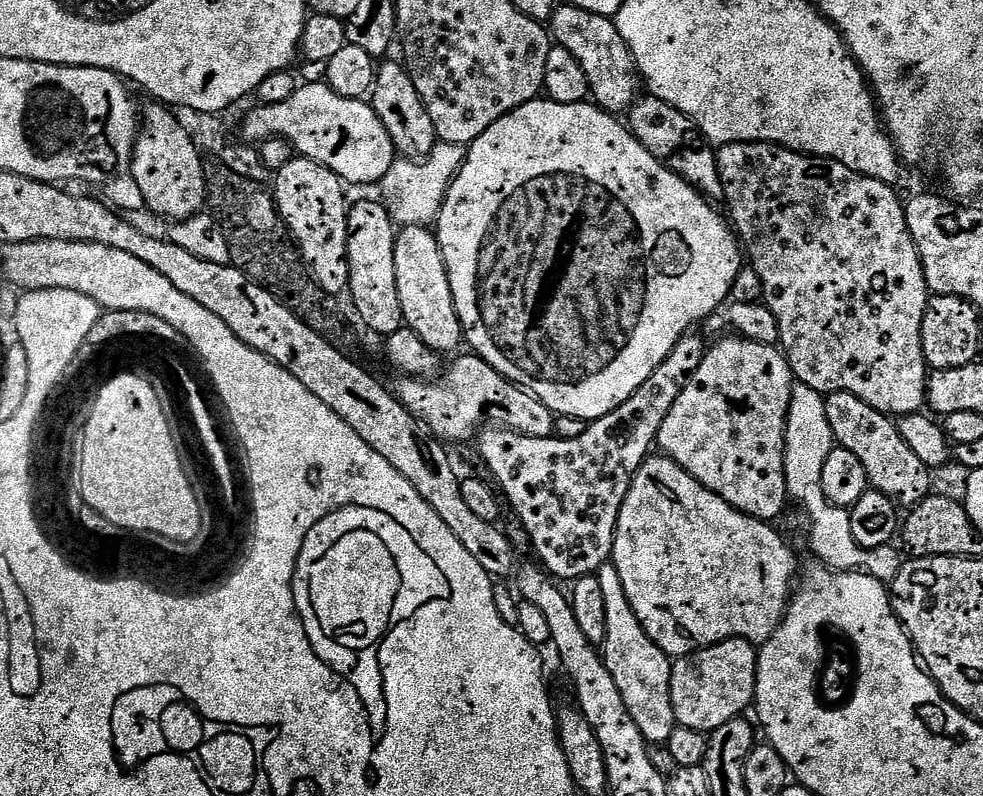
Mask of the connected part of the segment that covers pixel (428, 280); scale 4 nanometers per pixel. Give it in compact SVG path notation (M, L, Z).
M428 226L401 227L394 246L394 274L398 278L398 302L402 306L404 323L435 352L455 353L462 344L460 319L448 281L448 271L442 258L436 233Z

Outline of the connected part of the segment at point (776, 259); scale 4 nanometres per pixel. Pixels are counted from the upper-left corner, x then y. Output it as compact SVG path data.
M726 144L717 151L718 174L722 178L724 200L728 204L727 215L734 225L734 231L746 253L746 260L762 278L764 287L763 303L778 318L780 343L788 365L792 368L793 377L799 383L810 386L815 392L849 392L874 410L885 416L899 418L919 413L925 407L925 385L928 382L930 369L924 363L922 350L922 318L930 299L928 283L924 277L924 267L916 249L914 238L908 229L905 201L900 200L893 185L858 174L837 160L827 160L825 156L809 156L803 152L774 144Z

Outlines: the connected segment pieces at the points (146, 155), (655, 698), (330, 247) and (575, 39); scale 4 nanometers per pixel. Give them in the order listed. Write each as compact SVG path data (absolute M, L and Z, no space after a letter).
M148 102L145 108L143 105L130 178L138 182L138 190L142 190L145 209L167 222L190 219L205 211L208 181L204 178L204 161L190 135L180 127L171 107L159 102Z
M610 562L603 564L595 575L598 582L602 582L602 599L606 602L606 634L602 645L606 670L614 677L622 702L626 702L626 710L630 710L630 718L634 718L642 738L652 746L667 745L677 728L670 698L673 661L652 641L650 634L646 634L642 622L638 622L638 614L634 614L634 606L630 606L630 598L626 598L626 586L622 586L616 567Z
M297 155L290 162L286 162L286 166L282 166L279 172L275 173L275 186L275 209L282 224L284 220L283 227L290 233L308 273L312 275L319 288L326 290L326 294L337 298L343 297L348 292L348 279L350 278L350 270L348 269L348 209L350 200L344 197L344 191L346 191L344 181L339 176L335 176L324 164Z
M564 2L551 18L550 36L559 47L570 50L570 54L578 58L578 66L582 66L588 79L591 99L604 111L624 114L636 103L642 80L637 73L632 52L609 17L590 14L590 10L582 10L571 2Z

